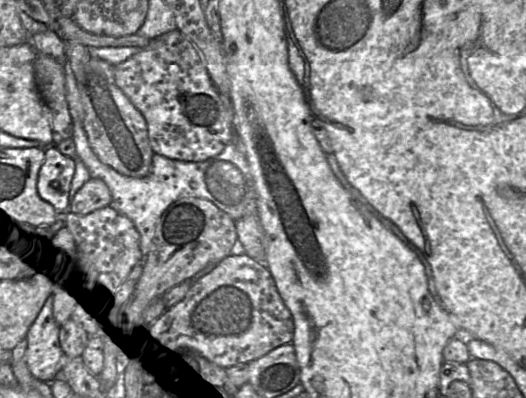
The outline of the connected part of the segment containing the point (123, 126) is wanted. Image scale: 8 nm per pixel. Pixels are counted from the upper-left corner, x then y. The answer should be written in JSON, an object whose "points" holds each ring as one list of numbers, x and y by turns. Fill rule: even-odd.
{"points":[[91,57,82,70,81,80,77,85,84,110,83,129,98,159,124,176,148,176,154,152,149,143,147,124,143,115,116,85,114,66]]}

